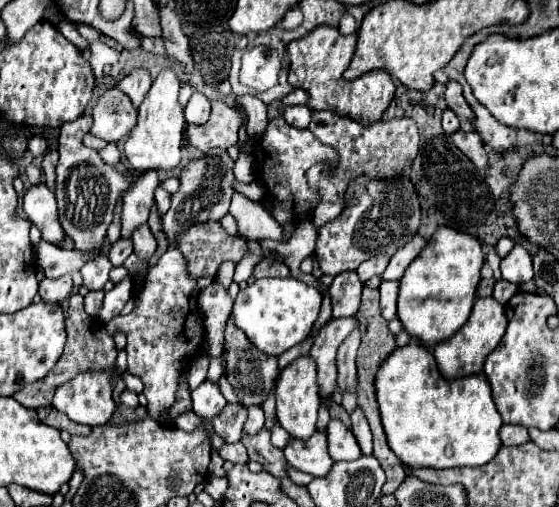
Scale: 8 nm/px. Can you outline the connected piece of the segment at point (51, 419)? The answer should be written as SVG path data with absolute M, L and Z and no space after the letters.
M41 407L41 409L37 411L37 415L39 415L39 419L41 419L45 425L55 427L55 429L59 429L59 431L69 431L71 435L89 435L89 433L91 433L91 427L67 419L67 415L55 411L53 407Z

